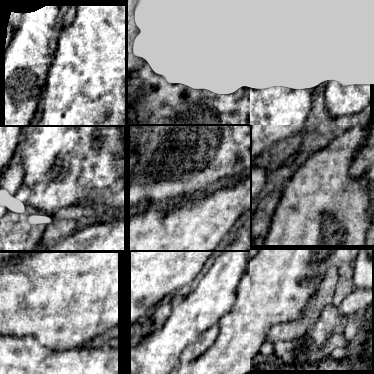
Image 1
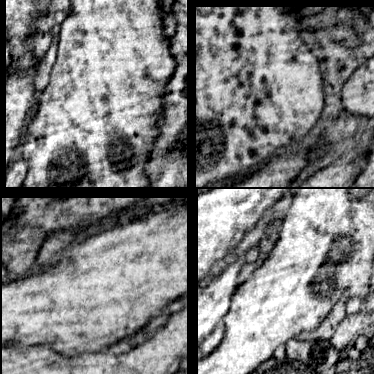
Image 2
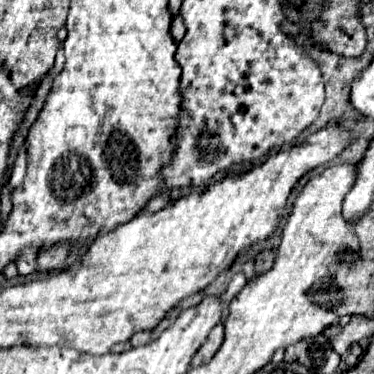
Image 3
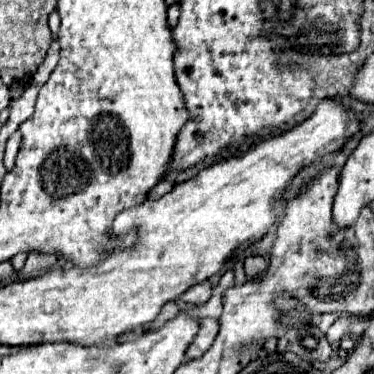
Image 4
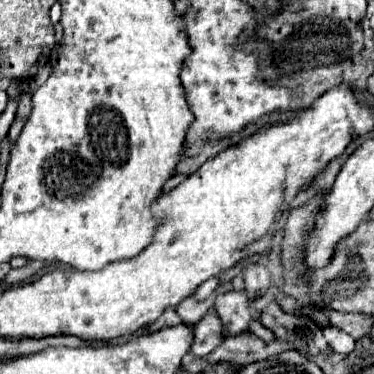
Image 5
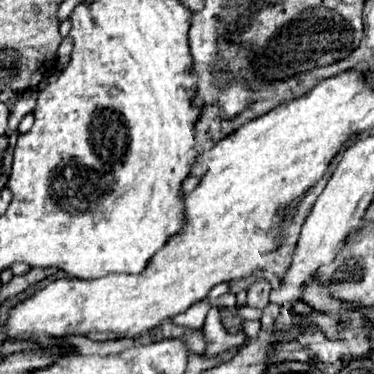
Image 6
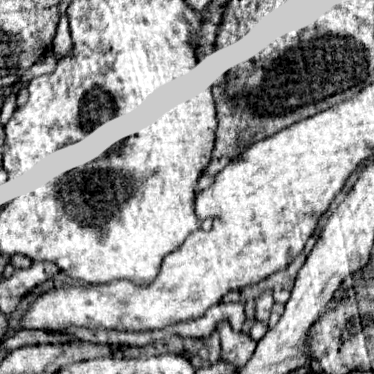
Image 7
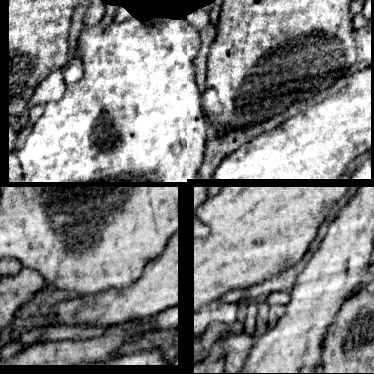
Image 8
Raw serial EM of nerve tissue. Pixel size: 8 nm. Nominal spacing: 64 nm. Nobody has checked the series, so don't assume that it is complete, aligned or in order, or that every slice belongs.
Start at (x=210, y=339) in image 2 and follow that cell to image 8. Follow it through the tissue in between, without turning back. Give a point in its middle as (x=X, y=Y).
(x=238, y=347)

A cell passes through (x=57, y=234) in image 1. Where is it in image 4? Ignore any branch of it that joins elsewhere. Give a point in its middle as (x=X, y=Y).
(x=35, y=261)

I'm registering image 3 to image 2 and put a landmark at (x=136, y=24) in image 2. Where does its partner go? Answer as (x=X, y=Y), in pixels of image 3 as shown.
(x=139, y=31)

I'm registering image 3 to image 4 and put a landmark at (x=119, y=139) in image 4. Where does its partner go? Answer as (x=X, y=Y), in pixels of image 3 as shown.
(x=127, y=146)

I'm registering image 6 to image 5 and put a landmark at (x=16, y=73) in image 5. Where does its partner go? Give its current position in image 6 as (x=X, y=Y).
(x=19, y=80)

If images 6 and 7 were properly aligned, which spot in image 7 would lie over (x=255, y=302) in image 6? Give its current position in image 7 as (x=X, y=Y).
(x=262, y=309)

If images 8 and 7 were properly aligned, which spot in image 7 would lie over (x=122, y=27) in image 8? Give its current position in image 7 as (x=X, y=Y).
(x=113, y=0)

